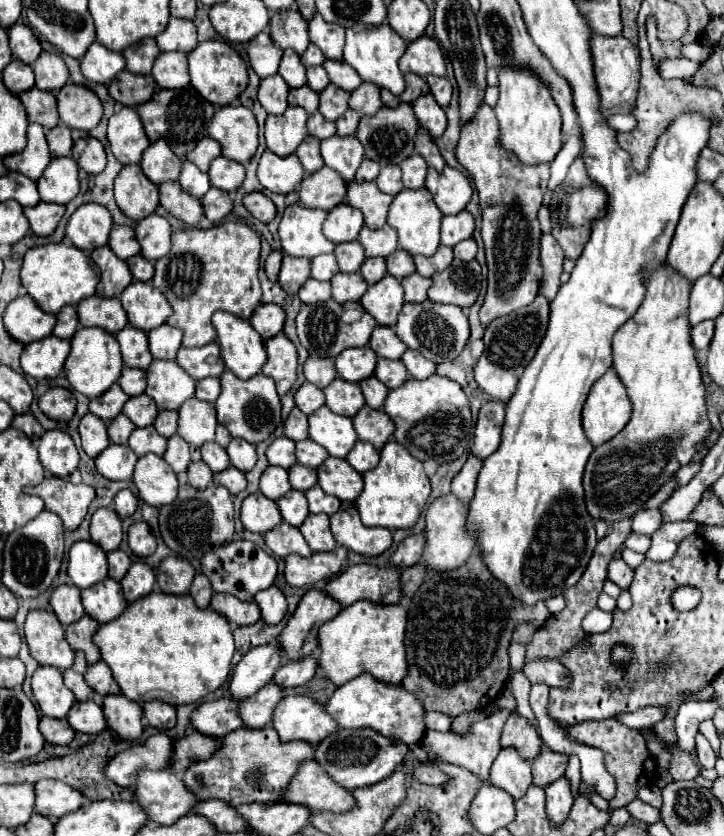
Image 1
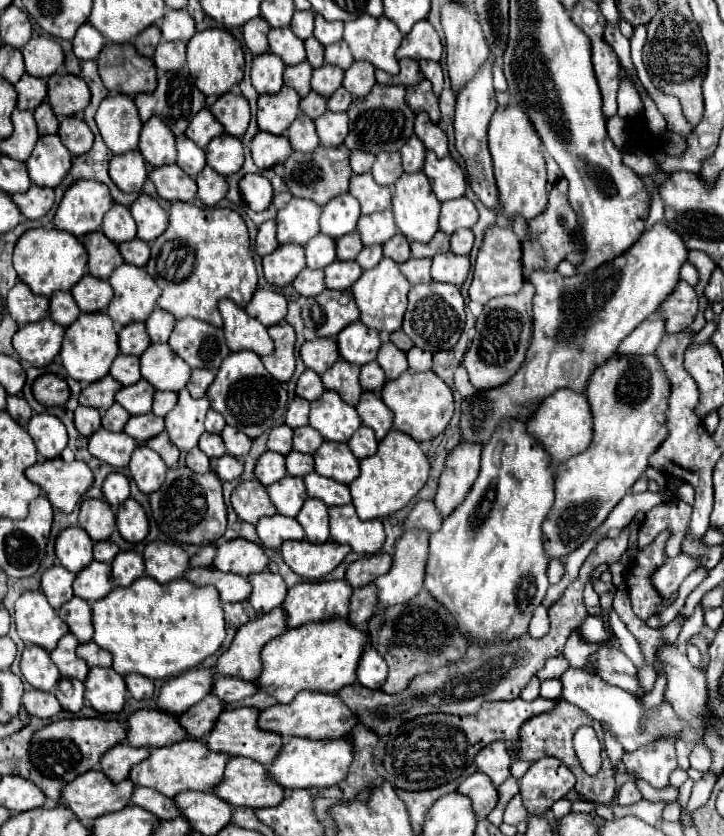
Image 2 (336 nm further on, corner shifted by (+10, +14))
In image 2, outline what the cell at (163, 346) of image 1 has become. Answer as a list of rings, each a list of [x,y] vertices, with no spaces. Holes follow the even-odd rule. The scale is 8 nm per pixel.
[[[156,308],[150,314],[150,318],[146,320],[146,330],[148,330],[150,340],[152,342],[168,342],[168,336],[170,336],[174,324],[176,324],[176,318],[170,312]]]

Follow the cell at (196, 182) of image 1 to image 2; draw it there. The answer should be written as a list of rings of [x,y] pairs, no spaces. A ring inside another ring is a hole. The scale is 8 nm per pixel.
[[[186,136],[176,138],[176,150],[178,150],[178,160],[176,164],[188,174],[196,176],[204,166],[206,166],[206,154],[202,148],[198,148],[194,142],[190,142]]]

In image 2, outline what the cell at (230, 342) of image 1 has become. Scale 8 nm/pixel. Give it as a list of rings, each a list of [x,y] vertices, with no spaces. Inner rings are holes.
[[[222,300],[218,304],[218,310],[224,320],[226,344],[230,346],[232,352],[252,350],[258,356],[266,356],[274,350],[266,326],[262,326],[256,318],[248,316],[244,308],[238,308],[230,300]]]

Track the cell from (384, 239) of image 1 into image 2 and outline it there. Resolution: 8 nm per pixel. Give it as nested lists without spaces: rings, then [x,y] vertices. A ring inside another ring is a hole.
[[[382,210],[382,212],[368,214],[368,216],[360,216],[358,232],[362,236],[364,246],[384,244],[386,240],[390,240],[396,234],[392,210]]]

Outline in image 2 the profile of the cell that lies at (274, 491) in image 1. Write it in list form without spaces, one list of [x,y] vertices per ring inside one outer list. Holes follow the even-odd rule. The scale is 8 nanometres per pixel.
[[[264,452],[254,468],[256,478],[264,484],[270,486],[274,482],[278,482],[280,478],[286,476],[286,466],[284,466],[284,456],[278,452]]]

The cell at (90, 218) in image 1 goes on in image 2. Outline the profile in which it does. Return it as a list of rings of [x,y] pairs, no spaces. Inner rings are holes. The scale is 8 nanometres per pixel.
[[[78,180],[66,192],[56,210],[54,226],[82,238],[102,224],[102,216],[110,210],[112,198],[108,188],[96,180]]]

